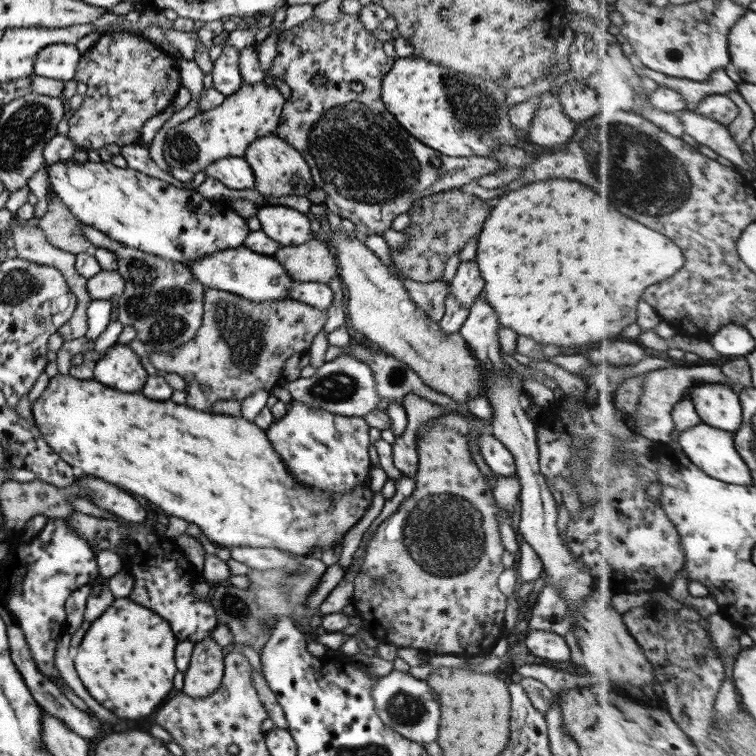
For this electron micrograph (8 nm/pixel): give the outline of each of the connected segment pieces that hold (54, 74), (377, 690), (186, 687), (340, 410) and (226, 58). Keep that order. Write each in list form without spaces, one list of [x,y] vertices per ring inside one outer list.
[[[48,44],[34,56],[32,74],[67,82],[74,78],[79,50],[72,44]]]
[[[393,669],[387,675],[377,677],[371,687],[370,697],[375,713],[384,726],[411,742],[425,744],[435,740],[439,724],[439,704],[433,700],[425,681],[409,676],[408,672]]]
[[[211,636],[194,643],[181,692],[193,698],[210,696],[220,685],[223,667],[221,647]]]
[[[339,354],[330,362],[324,362],[317,367],[315,374],[308,378],[299,377],[285,386],[291,399],[305,405],[341,416],[362,417],[377,409],[379,397],[375,391],[375,381],[369,365],[357,360],[353,354]]]
[[[222,44],[219,56],[212,62],[210,75],[212,87],[225,97],[237,92],[242,78],[238,71],[238,52]]]

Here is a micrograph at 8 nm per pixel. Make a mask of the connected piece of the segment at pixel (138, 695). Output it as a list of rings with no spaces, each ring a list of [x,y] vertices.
[[[116,598],[91,622],[72,661],[79,680],[93,700],[119,718],[141,718],[159,708],[173,688],[175,640],[167,621],[151,609],[127,598]]]

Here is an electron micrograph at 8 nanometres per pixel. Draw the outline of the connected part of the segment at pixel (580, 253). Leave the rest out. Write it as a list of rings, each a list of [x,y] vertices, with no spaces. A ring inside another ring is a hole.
[[[545,180],[545,182],[531,182],[519,187],[513,192],[503,193],[497,198],[496,203],[490,209],[489,215],[484,221],[483,227],[477,236],[477,250],[474,258],[479,268],[480,278],[485,280],[482,292],[485,302],[497,312],[498,322],[517,332],[519,336],[529,336],[537,344],[557,344],[557,346],[583,346],[597,340],[611,340],[617,334],[621,334],[629,324],[637,322],[637,304],[643,296],[643,292],[651,284],[659,284],[669,281],[681,267],[686,266],[684,250],[673,240],[661,232],[647,228],[641,222],[631,220],[629,216],[615,210],[611,204],[611,198],[601,198],[599,194],[591,192],[589,188],[581,186],[579,182],[567,182],[567,180]]]

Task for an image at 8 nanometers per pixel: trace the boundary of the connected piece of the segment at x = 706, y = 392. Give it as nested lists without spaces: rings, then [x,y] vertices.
[[[705,384],[699,388],[693,388],[691,398],[695,402],[695,408],[702,422],[711,424],[729,432],[737,432],[741,428],[743,410],[739,394],[735,394],[725,384]]]

